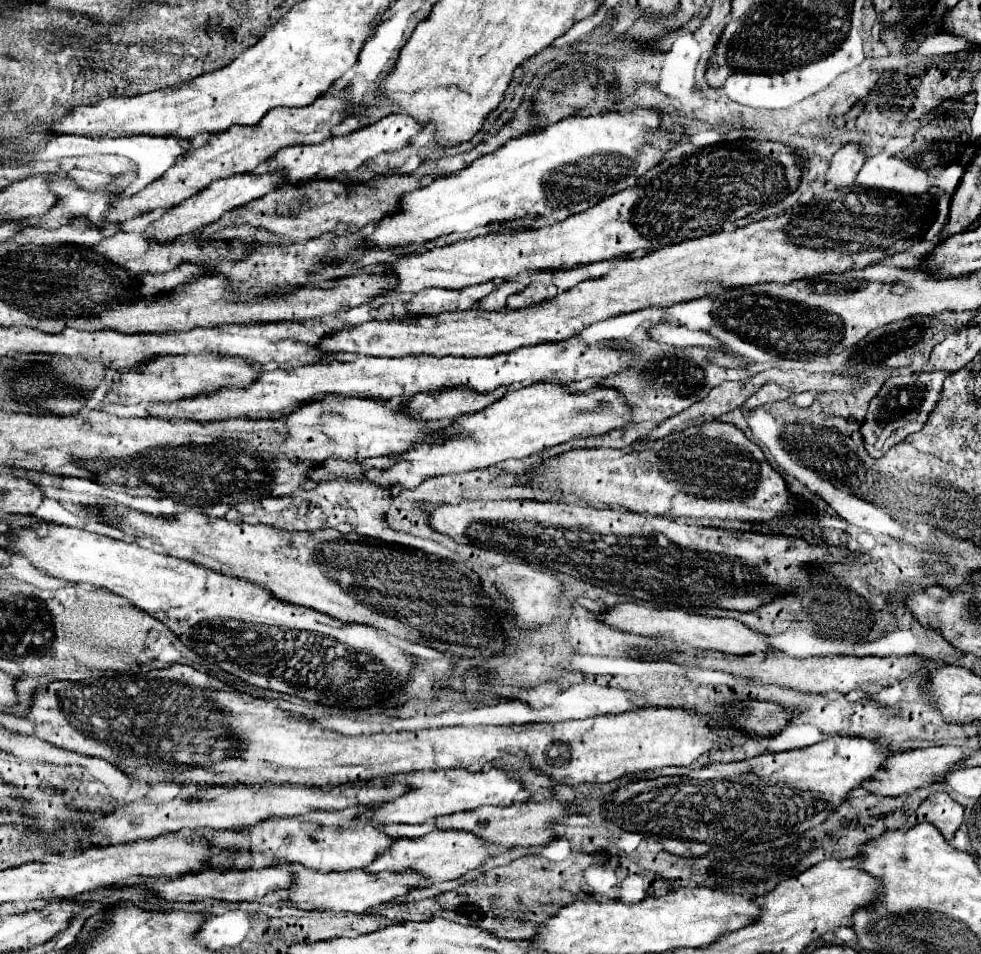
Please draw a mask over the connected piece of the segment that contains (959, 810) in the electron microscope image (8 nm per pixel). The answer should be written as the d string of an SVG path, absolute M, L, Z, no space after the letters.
M947 792L927 796L909 816L907 826L915 826L919 822L931 822L945 840L951 840L963 822L963 806L957 804Z

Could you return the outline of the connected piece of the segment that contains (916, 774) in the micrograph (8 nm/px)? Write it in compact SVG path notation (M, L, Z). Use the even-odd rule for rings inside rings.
M935 746L935 748L925 748L925 750L897 752L891 758L887 758L887 762L877 770L877 774L865 780L861 788L877 796L901 796L903 792L931 786L933 784L931 778L945 776L951 770L951 766L963 758L965 758L965 752L959 746Z

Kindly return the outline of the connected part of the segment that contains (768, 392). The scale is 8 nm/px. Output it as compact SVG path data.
M767 384L767 386L763 386L757 394L753 394L753 396L747 400L747 406L749 406L749 408L757 408L757 406L763 406L763 404L787 400L789 396L791 396L791 392L779 388L777 384Z

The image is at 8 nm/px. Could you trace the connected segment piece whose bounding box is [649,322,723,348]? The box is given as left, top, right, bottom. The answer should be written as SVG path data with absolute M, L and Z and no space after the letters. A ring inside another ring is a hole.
M669 322L655 324L649 330L649 336L657 342L665 342L671 346L717 346L717 348L723 346L715 336L711 336L707 332L695 332L685 326L677 326L677 324L669 324Z

